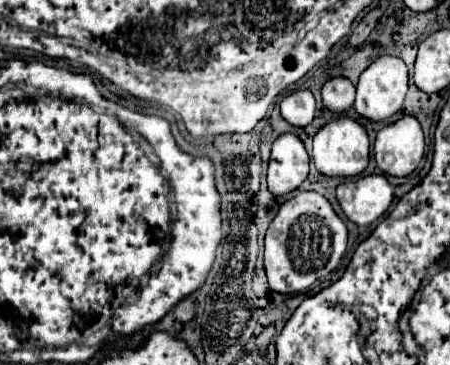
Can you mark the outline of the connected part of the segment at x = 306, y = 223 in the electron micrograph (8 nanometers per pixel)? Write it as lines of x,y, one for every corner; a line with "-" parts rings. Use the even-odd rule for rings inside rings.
303,191
285,201
265,235
265,273
269,287
281,295
305,293
313,283
337,269
347,249
347,227
325,197

